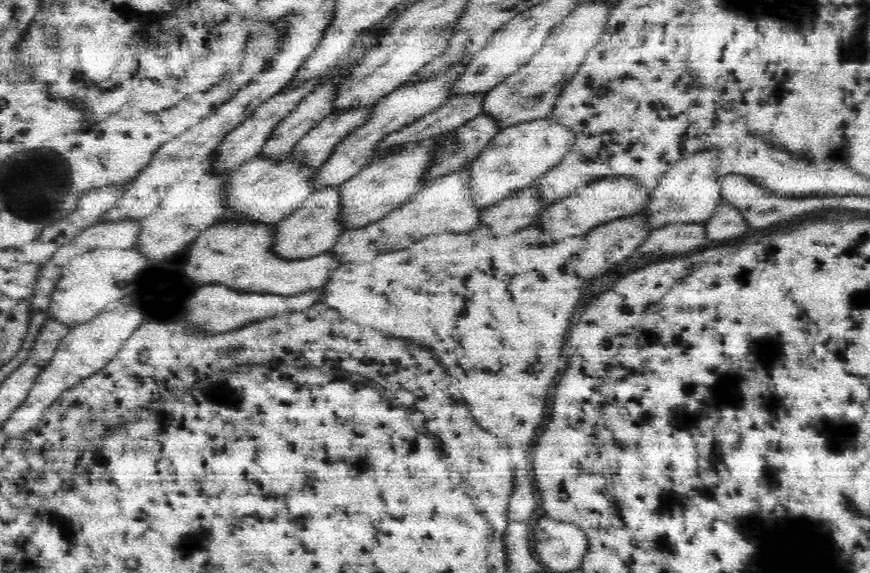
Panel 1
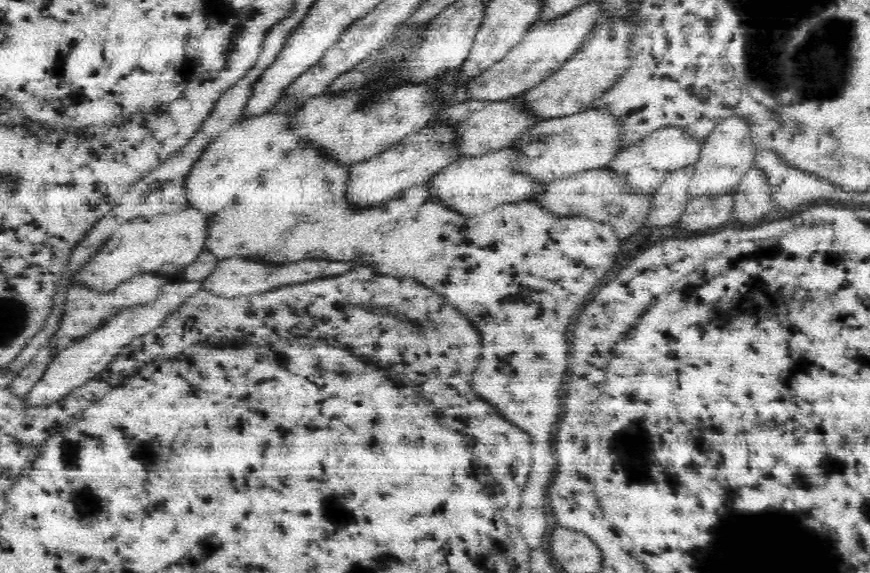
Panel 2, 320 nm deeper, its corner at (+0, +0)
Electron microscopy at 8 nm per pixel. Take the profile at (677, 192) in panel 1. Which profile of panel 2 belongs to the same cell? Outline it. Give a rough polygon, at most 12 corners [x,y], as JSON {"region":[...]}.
{"region":[[744,117],[702,144],[690,198],[732,193],[757,152]]}

